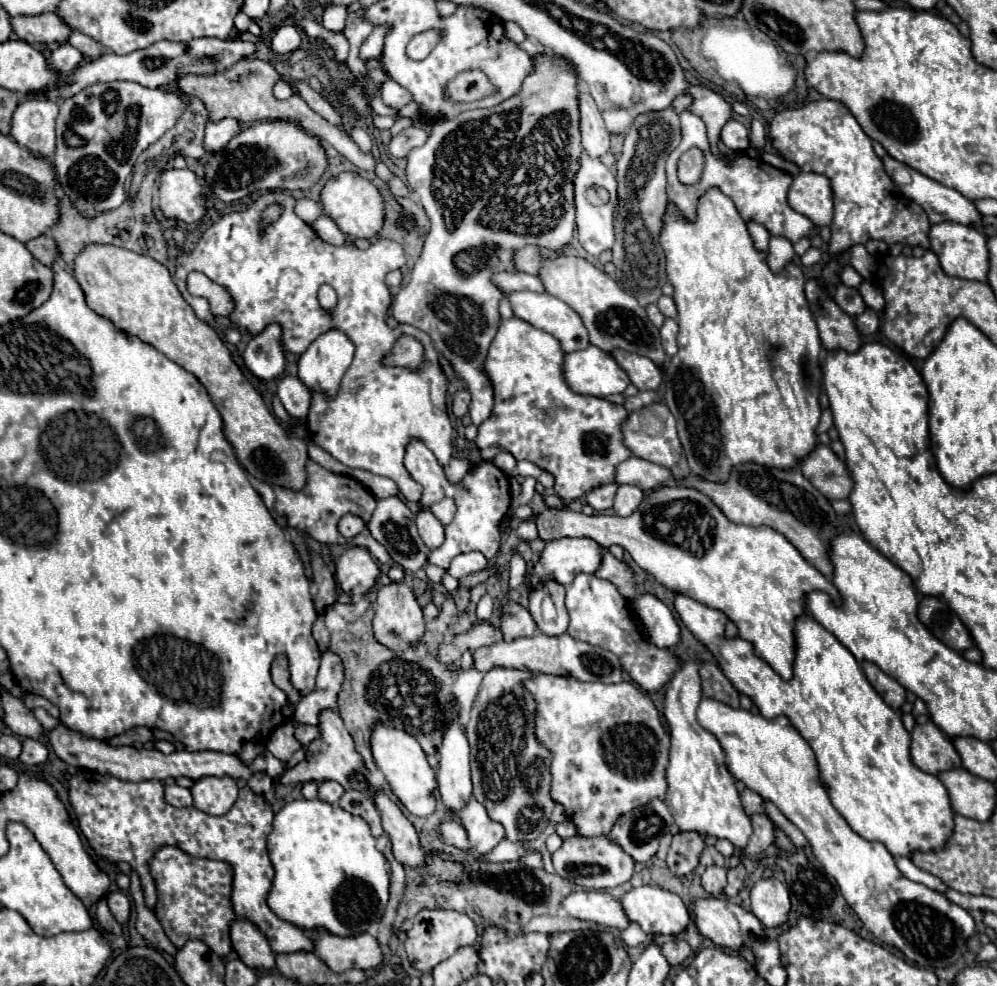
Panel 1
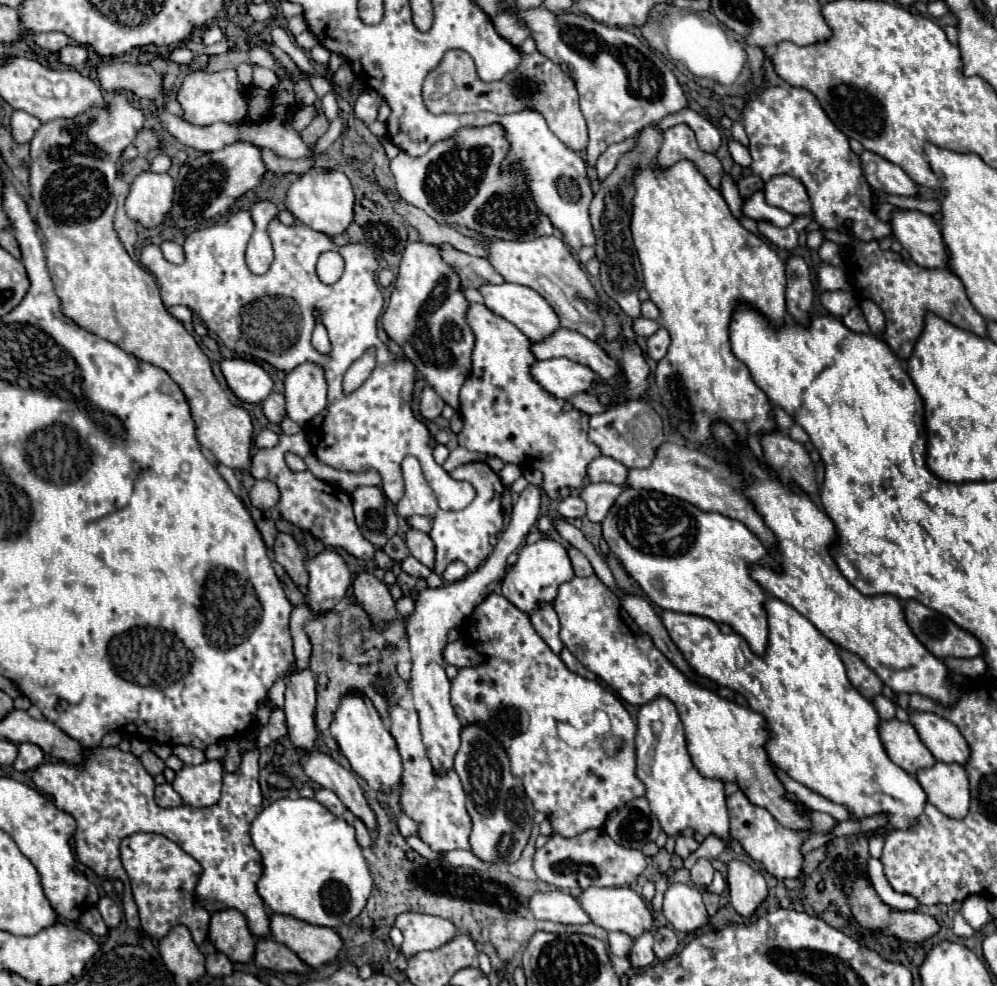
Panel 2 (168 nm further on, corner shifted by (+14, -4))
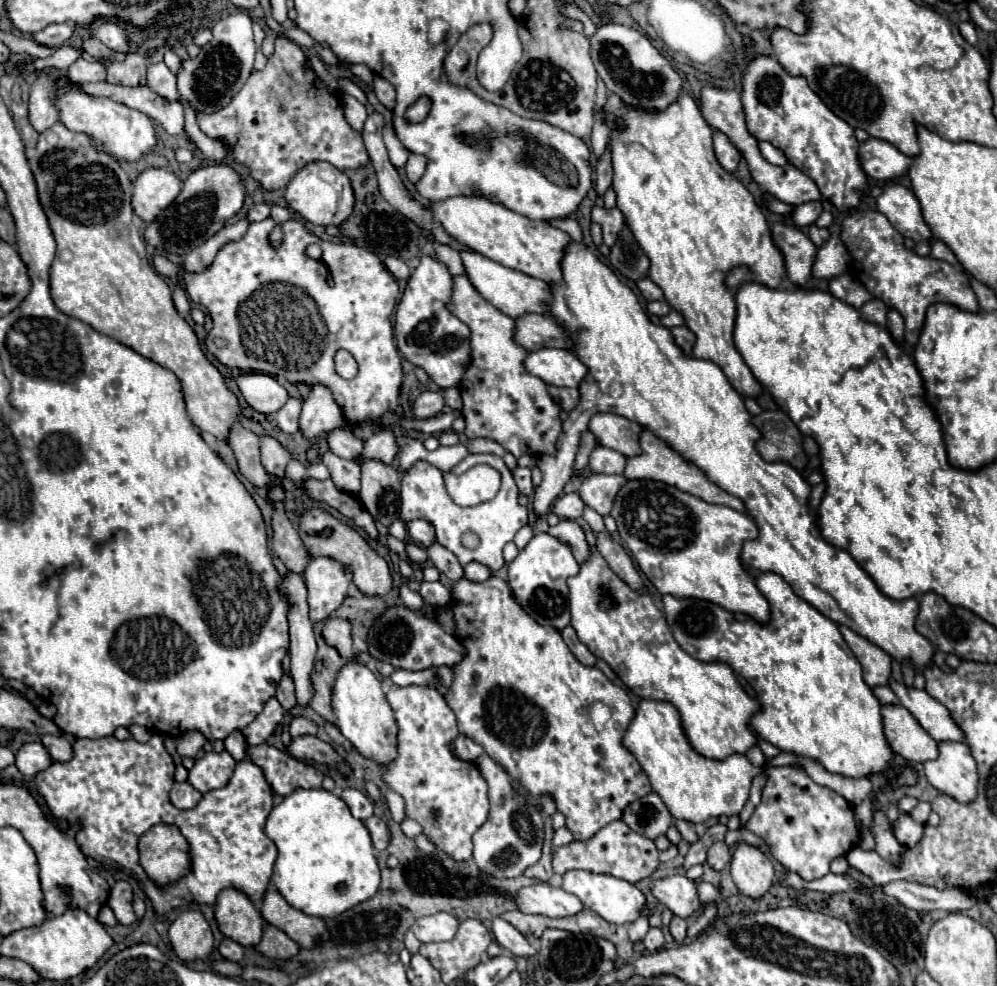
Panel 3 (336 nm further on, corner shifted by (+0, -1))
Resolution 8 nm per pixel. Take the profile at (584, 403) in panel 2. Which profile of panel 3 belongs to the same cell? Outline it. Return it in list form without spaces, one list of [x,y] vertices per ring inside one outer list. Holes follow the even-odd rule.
[[[548,387],[548,395],[564,411],[572,411],[572,407],[576,407],[576,403],[580,399],[578,389],[568,389],[568,387]]]

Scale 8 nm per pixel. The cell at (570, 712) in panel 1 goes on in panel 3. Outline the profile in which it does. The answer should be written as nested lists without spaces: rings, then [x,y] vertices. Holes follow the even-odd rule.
[[[492,575],[484,583],[460,579],[450,591],[456,639],[464,647],[464,657],[452,665],[454,681],[444,697],[456,713],[460,733],[480,743],[484,751],[506,769],[510,779],[518,781],[530,795],[552,795],[558,811],[566,815],[566,827],[574,833],[574,839],[590,839],[604,825],[622,819],[622,811],[632,801],[652,791],[640,763],[622,745],[622,737],[634,717],[634,707],[626,691],[608,681],[600,669],[580,667],[580,663],[572,659],[560,631],[540,627],[534,619],[528,619],[512,591],[508,591],[508,583],[500,577]]]

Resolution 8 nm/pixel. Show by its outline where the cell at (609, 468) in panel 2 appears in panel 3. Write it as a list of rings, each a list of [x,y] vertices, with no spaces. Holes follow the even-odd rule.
[[[598,445],[590,455],[588,467],[592,469],[592,473],[616,473],[616,475],[622,475],[624,463],[626,463],[624,455],[620,455],[618,451],[612,451],[608,447]]]

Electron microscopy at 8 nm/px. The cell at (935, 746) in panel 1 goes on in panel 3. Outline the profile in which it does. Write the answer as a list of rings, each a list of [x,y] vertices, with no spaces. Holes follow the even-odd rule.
[[[884,705],[882,721],[884,737],[894,753],[902,755],[910,763],[924,763],[936,759],[936,741],[920,727],[920,723],[910,715],[906,707]]]

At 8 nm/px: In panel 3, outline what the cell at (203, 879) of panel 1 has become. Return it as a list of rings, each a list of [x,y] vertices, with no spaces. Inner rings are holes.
[[[156,825],[148,829],[140,837],[138,849],[140,849],[140,865],[144,867],[148,877],[154,879],[158,885],[174,883],[180,875],[188,873],[188,843],[180,835],[180,831],[176,831],[176,827],[172,825]]]

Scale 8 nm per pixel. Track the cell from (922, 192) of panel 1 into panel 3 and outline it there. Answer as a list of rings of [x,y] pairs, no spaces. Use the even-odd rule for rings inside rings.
[[[868,137],[858,149],[860,165],[864,173],[878,181],[894,181],[906,175],[912,159],[898,151],[892,143],[876,137]]]

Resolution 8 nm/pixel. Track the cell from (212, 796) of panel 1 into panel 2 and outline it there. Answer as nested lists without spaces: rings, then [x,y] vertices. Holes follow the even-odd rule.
[[[204,762],[198,766],[184,766],[172,786],[182,796],[184,804],[194,808],[208,808],[220,800],[222,790],[222,764]]]

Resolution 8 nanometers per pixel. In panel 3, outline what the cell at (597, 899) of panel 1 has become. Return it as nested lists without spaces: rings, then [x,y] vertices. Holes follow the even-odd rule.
[[[534,883],[522,887],[516,893],[514,901],[522,913],[540,913],[546,917],[570,917],[584,909],[576,895],[548,883]]]

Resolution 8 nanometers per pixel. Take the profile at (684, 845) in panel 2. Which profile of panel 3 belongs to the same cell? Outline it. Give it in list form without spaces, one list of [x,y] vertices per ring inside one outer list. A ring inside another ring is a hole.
[[[711,818],[708,821],[699,824],[690,823],[690,821],[682,821],[682,819],[676,819],[676,821],[674,821],[676,829],[682,833],[682,837],[684,837],[688,843],[696,843],[709,827],[717,823],[717,818]]]

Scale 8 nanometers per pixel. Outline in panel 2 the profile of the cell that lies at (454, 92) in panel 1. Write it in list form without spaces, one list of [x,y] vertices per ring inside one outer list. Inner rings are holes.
[[[450,50],[446,52],[442,64],[432,70],[424,82],[422,98],[426,108],[432,114],[464,114],[464,112],[478,112],[488,110],[496,114],[508,114],[514,110],[522,110],[526,106],[538,110],[546,122],[548,128],[574,152],[582,152],[588,146],[588,130],[586,120],[578,106],[578,92],[560,66],[550,62],[540,52],[534,52],[530,56],[522,54],[522,62],[514,74],[508,74],[502,78],[502,82],[484,82],[476,74],[474,60],[470,54],[462,50]]]

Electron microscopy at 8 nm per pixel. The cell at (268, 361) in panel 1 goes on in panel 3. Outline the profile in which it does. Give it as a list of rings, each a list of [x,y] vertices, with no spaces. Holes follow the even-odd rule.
[[[262,373],[240,375],[238,387],[246,403],[264,415],[278,411],[288,401],[286,389],[270,375],[262,375]]]

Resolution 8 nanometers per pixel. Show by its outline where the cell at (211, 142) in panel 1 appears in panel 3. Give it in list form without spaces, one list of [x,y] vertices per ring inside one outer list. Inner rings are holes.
[[[160,61],[160,63],[152,63],[148,65],[148,71],[146,71],[146,85],[156,91],[158,95],[162,97],[168,97],[170,101],[172,99],[178,99],[176,95],[176,75]]]

